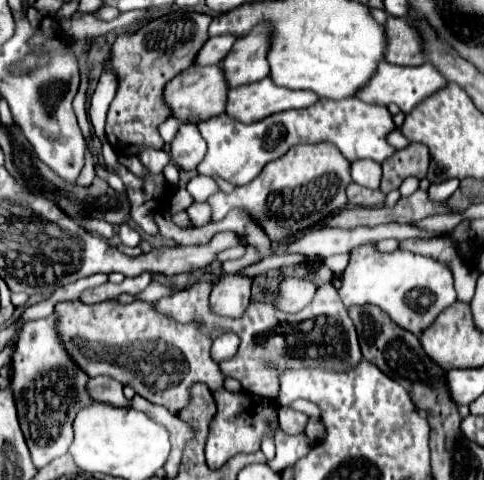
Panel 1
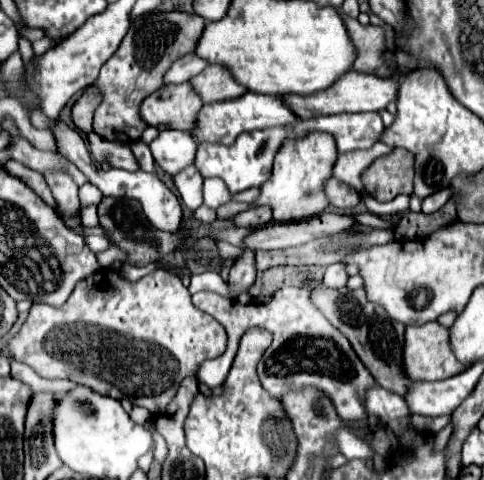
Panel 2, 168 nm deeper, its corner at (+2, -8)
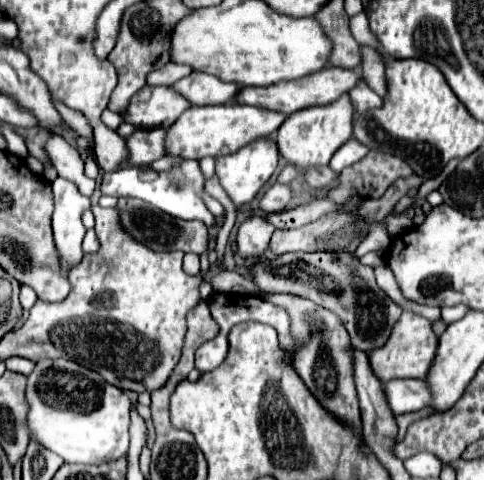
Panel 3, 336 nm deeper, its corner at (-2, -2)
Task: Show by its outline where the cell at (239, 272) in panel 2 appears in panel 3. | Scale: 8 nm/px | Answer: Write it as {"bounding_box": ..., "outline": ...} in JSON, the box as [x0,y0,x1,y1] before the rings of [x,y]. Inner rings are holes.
{"bounding_box":[237,218,273,260],"outline":[[[249,218],[241,224],[237,234],[237,254],[243,260],[257,260],[267,250],[273,234],[273,226],[265,218]]]}

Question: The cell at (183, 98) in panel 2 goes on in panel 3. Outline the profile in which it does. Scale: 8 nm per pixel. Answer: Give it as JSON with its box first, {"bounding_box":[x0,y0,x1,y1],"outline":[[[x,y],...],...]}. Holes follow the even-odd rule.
{"bounding_box":[123,86,191,128],"outline":[[[143,86],[123,114],[137,128],[169,128],[191,104],[173,86]]]}

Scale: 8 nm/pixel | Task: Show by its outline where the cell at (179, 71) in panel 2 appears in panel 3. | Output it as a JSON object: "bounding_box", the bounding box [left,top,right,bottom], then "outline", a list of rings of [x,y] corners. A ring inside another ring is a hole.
{"bounding_box":[147,62,193,86],"outline":[[[169,62],[169,64],[165,64],[163,68],[153,70],[153,72],[149,74],[149,78],[147,78],[147,84],[151,84],[151,86],[173,86],[177,80],[185,78],[189,72],[193,72],[191,66]]]}

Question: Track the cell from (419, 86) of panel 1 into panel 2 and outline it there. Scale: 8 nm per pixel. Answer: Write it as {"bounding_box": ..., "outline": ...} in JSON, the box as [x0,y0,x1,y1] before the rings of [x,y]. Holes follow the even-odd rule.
{"bounding_box":[285,70,399,120],"outline":[[[351,70],[341,80],[337,80],[333,88],[325,88],[325,92],[315,92],[313,96],[285,96],[285,100],[289,100],[289,108],[293,108],[293,112],[297,112],[301,120],[307,120],[313,116],[327,116],[339,112],[377,112],[397,98],[397,88],[399,86],[389,78],[359,74]]]}

